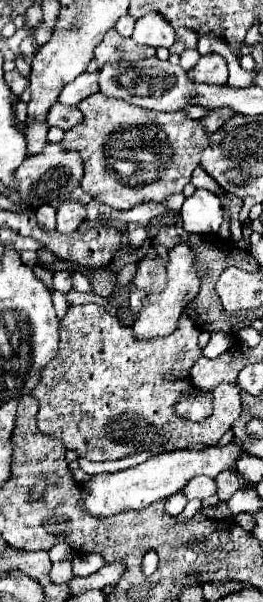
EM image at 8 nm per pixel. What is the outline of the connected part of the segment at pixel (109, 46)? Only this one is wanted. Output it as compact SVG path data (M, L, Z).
M111 29L103 41L97 45L93 59L97 61L99 69L105 63L117 63L117 61L139 61L143 57L153 57L155 49L145 47L139 43L133 43L131 37L119 35L115 29Z

